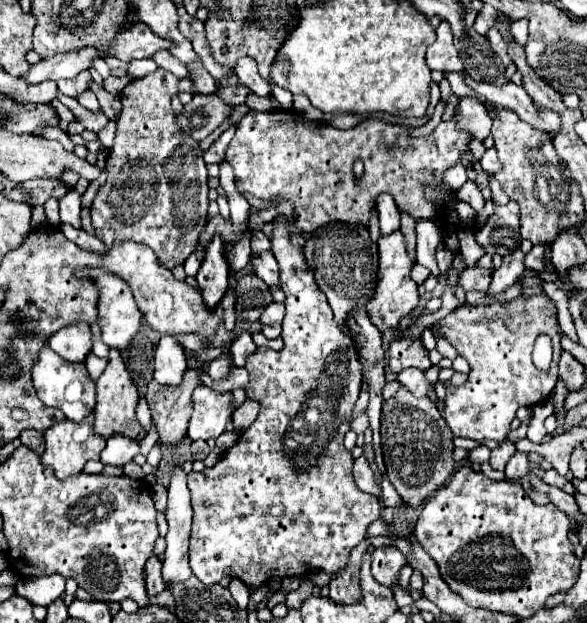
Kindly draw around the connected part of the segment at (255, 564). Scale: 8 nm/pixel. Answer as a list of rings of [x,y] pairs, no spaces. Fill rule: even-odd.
[[[275,227],[273,229],[271,251],[273,251],[273,255],[275,255],[275,259],[279,263],[281,289],[287,295],[287,299],[285,299],[287,313],[285,313],[285,321],[283,321],[283,341],[285,341],[285,331],[287,331],[287,343],[285,343],[285,347],[281,351],[257,349],[253,353],[253,357],[249,357],[247,365],[245,365],[245,369],[249,371],[249,389],[245,389],[247,391],[247,397],[249,399],[257,399],[261,403],[261,411],[259,411],[257,419],[253,421],[253,425],[239,435],[237,443],[221,455],[221,459],[215,463],[215,467],[205,469],[203,473],[193,473],[191,471],[187,475],[187,485],[189,485],[189,491],[191,491],[191,507],[193,507],[193,531],[191,531],[191,553],[189,553],[191,555],[191,569],[193,569],[193,575],[199,581],[203,581],[205,585],[213,585],[213,583],[221,581],[223,575],[237,577],[243,583],[247,583],[249,587],[259,587],[259,585],[263,585],[269,579],[307,577],[307,575],[317,573],[317,571],[325,571],[327,575],[337,577],[345,569],[345,565],[349,561],[351,549],[357,547],[363,541],[367,527],[381,515],[379,501],[373,495],[363,493],[357,487],[357,483],[353,479],[353,461],[355,459],[353,459],[351,451],[347,451],[345,445],[343,445],[343,437],[349,431],[351,411],[353,411],[353,407],[357,403],[357,397],[359,397],[359,391],[361,391],[361,377],[363,377],[361,375],[361,363],[357,359],[357,351],[353,349],[353,341],[349,341],[349,337],[345,337],[337,329],[337,325],[333,325],[333,311],[329,309],[327,297],[325,297],[325,293],[321,293],[317,289],[317,283],[313,279],[313,273],[307,267],[305,257],[301,253],[301,247],[293,247],[289,243],[289,231],[285,227]],[[309,407],[319,409],[321,419],[297,419],[297,417],[303,417],[303,413]]]

